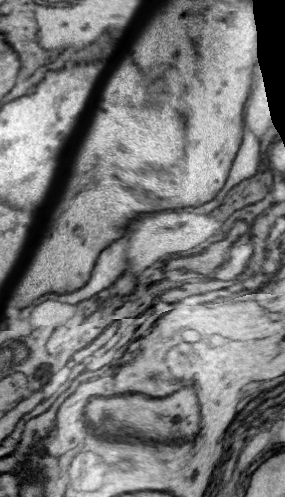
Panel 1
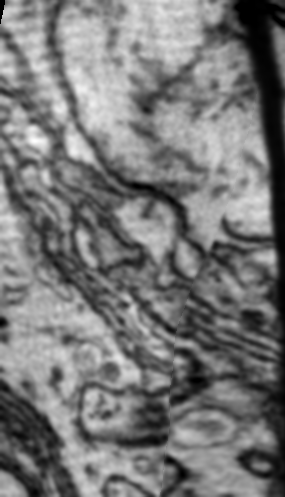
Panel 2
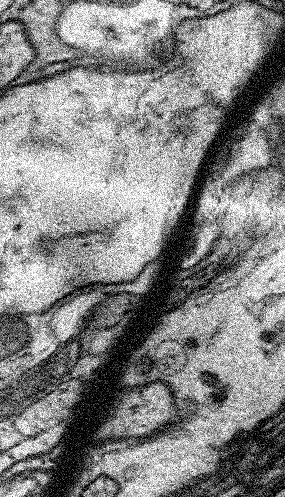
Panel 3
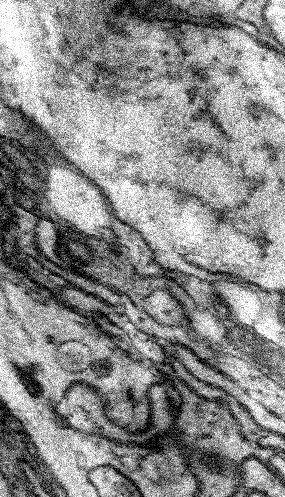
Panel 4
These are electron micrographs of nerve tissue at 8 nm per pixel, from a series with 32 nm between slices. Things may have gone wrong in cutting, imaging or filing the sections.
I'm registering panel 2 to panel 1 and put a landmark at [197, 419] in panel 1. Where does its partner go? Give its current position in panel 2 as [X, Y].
[85, 415]

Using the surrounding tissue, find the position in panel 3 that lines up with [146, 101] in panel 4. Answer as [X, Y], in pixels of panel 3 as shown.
[154, 146]

